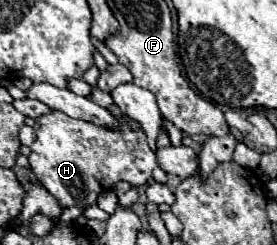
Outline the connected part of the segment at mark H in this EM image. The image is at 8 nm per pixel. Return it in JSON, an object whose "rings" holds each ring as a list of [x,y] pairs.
{"rings":[[[116,104],[108,110],[120,120],[118,128],[104,128],[84,120],[66,120],[62,112],[42,114],[34,124],[36,140],[28,156],[32,172],[64,208],[96,204],[98,194],[110,190],[118,180],[142,186],[152,178],[152,170],[158,166],[142,124],[124,116]]]}

